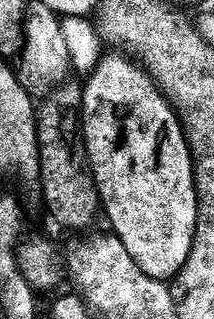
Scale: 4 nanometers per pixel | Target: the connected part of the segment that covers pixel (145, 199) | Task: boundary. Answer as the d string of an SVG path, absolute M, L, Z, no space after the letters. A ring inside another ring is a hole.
M109 55L102 56L96 69L86 77L82 85L82 96L84 95L84 125L88 128L88 134L84 137L84 145L88 148L86 161L90 166L91 176L95 181L96 190L99 193L99 204L102 206L102 213L108 216L108 221L112 224L112 227L110 227L111 232L125 244L127 251L129 251L134 259L134 263L138 265L142 272L152 277L154 281L164 283L167 282L167 277L168 280L175 278L176 274L182 271L182 267L186 263L186 259L190 255L192 244L194 243L194 235L196 234L196 185L195 179L192 176L192 157L188 150L186 139L182 138L180 141L180 193L174 193L174 195L168 197L168 193L170 193L172 189L170 189L168 185L164 185L166 177L162 177L162 173L154 169L154 167L158 167L158 165L154 163L154 159L156 159L156 143L161 141L162 134L164 134L160 130L160 127L168 121L172 108L168 105L168 101L163 94L158 90L155 82L135 60L129 59L124 55L114 56L118 57L109 57Z

